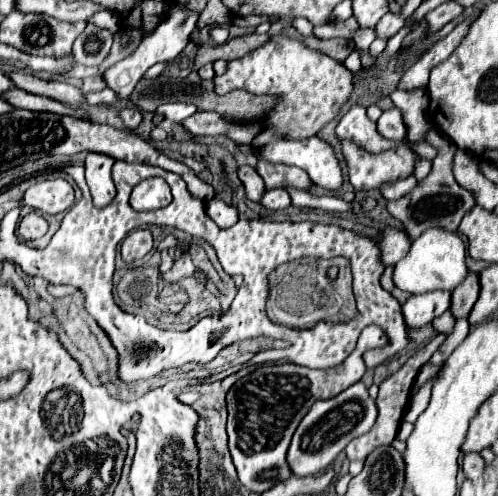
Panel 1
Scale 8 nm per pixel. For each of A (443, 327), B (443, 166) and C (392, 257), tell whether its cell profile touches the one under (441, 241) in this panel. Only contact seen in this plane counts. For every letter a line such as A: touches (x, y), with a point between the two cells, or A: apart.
A: apart
B: touches (435, 228)
C: touches (406, 255)

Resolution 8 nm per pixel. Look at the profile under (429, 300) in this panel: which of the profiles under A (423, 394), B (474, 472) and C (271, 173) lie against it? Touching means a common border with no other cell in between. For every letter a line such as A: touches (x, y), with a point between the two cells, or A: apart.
A: apart
B: apart
C: apart

